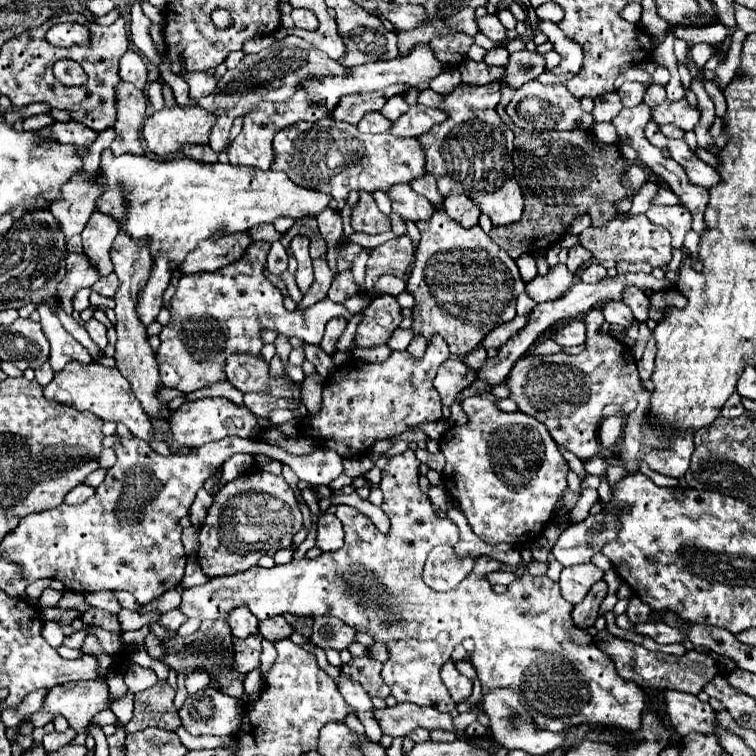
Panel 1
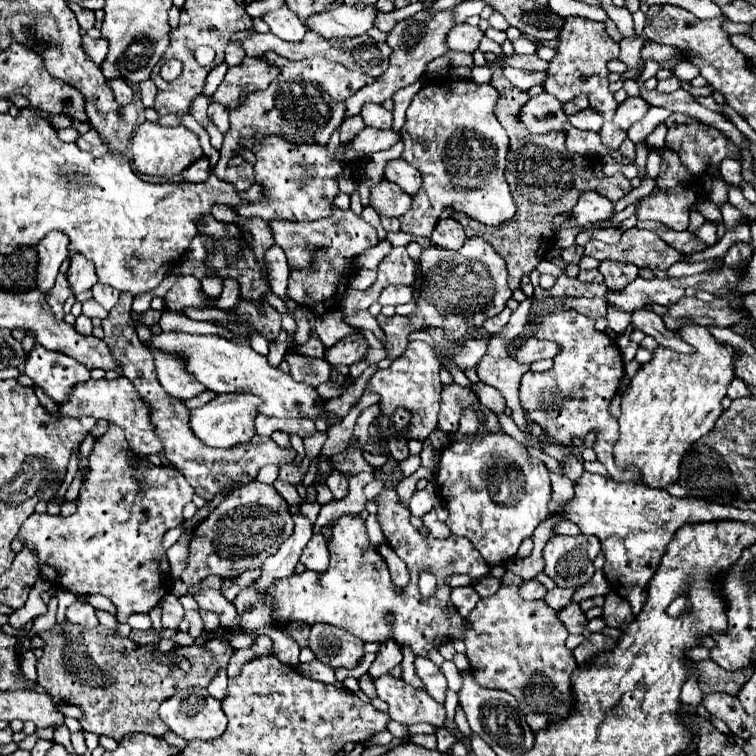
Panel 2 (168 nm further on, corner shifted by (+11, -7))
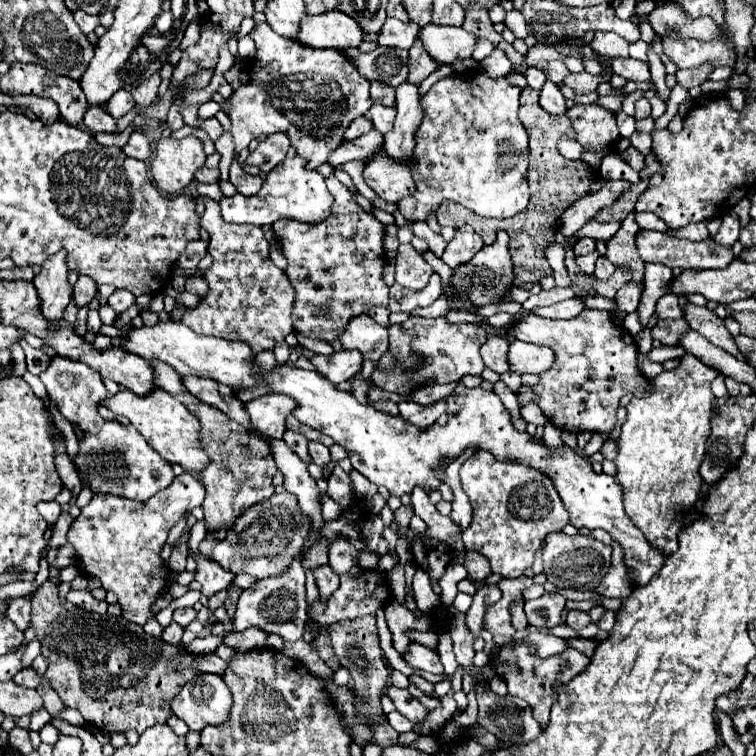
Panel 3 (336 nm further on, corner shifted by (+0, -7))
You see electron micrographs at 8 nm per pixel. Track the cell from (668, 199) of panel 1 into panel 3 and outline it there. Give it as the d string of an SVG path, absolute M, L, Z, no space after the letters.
M581 238L575 246L573 246L573 250L575 250L575 256L583 256L583 254L591 254L593 250L595 250L595 238Z

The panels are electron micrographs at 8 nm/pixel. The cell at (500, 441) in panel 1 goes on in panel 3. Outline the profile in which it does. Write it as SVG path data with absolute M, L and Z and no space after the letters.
M477 450L459 470L461 486L473 508L473 522L463 532L467 550L477 550L491 560L491 570L505 578L517 578L533 564L535 550L549 532L563 530L569 514L555 492L551 478L525 464L495 460L491 452Z

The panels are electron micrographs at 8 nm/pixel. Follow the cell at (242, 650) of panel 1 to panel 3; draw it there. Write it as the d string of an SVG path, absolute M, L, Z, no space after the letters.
M51 582L41 584L33 592L31 604L31 624L37 630L37 638L41 640L41 654L49 664L45 676L51 680L51 686L57 690L65 706L77 708L87 724L99 728L105 734L127 730L135 730L141 734L149 726L165 724L171 716L169 702L173 700L173 696L177 696L179 688L183 688L187 680L193 680L199 674L191 666L203 654L189 654L183 650L183 646L177 646L173 654L167 652L169 656L165 656L165 650L155 656L155 640L141 640L141 626L109 614L99 616L93 612L85 612L67 600L59 600L57 586Z

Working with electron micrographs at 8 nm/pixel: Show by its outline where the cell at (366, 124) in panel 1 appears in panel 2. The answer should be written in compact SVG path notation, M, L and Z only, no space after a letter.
M350 116L350 118L346 118L346 120L342 122L342 126L340 126L340 142L346 144L346 142L352 140L362 128L364 128L362 116Z

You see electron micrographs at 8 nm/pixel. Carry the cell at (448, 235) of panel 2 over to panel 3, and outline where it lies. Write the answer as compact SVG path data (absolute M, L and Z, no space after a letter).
M463 226L463 228L459 228L459 230L455 232L455 238L447 244L447 248L445 248L441 260L443 260L447 266L455 268L455 266L459 266L459 264L469 262L481 248L483 248L481 236L479 236L471 226Z

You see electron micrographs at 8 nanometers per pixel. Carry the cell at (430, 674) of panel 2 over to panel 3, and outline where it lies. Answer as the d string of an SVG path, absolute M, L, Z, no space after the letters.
M411 642L409 646L409 652L405 654L405 660L413 666L413 668L419 668L419 670L427 670L431 674L443 674L443 666L439 662L439 654L425 648L423 644L417 644L417 642Z

